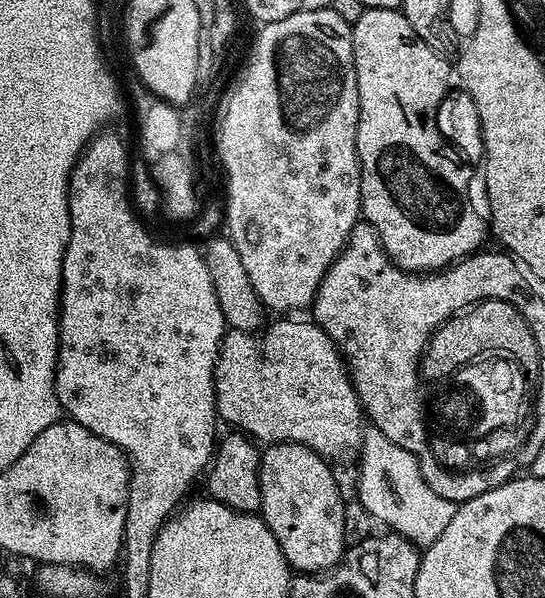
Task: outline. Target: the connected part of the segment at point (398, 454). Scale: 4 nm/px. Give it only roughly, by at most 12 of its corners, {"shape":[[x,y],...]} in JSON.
{"shape":[[364,432],[358,500],[389,532],[429,547],[457,504],[418,461]]}

